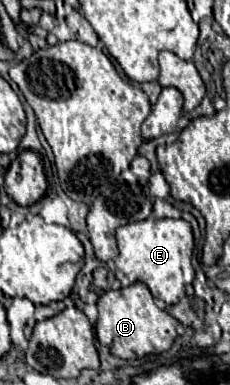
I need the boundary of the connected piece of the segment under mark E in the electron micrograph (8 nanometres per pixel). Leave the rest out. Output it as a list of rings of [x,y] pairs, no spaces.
[[[184,219],[134,221],[116,229],[116,241],[120,255],[114,261],[114,275],[122,283],[122,287],[142,281],[148,285],[152,295],[166,305],[174,305],[186,295],[186,286],[192,284],[195,278],[191,263],[194,237],[188,221]]]

